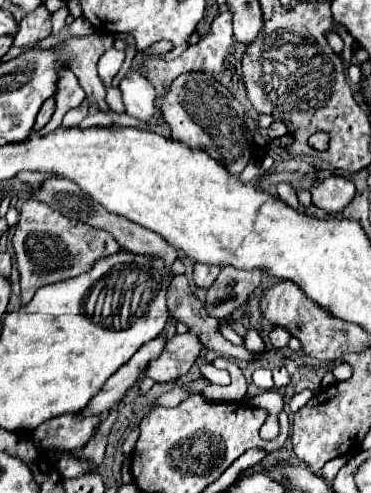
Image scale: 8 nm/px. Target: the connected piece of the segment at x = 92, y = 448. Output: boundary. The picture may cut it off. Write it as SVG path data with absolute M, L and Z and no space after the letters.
M111 411L111 413L105 417L105 421L101 421L101 425L99 425L95 437L85 445L85 449L75 451L75 455L89 459L89 461L93 463L93 469L95 469L95 467L101 463L101 459L103 459L105 445L107 445L107 435L109 435L109 429L111 429L111 425L113 425L115 419L117 419L117 411Z

